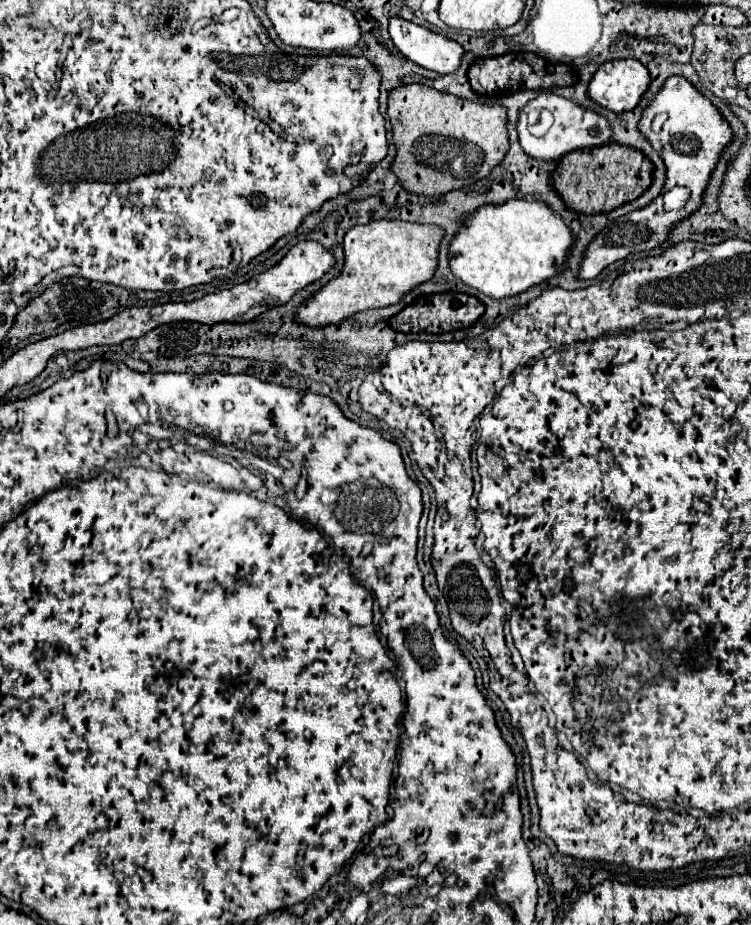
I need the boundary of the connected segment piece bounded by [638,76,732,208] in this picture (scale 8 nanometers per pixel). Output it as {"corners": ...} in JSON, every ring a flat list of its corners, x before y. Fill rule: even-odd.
{"corners":[[670,76,660,88,660,92,652,98,652,102,644,108,638,130,648,140,648,144,664,158,666,182,662,188,670,190,678,184,684,184,688,190,692,190,688,206,692,204,692,208,696,208,702,202,702,192,708,184,710,172,714,170,722,148,732,140,732,130,726,120,712,106,712,102,708,102,686,78],[662,112,668,114,668,120,664,122,660,132,654,132,652,120],[664,148,668,148,668,152,664,152]]}

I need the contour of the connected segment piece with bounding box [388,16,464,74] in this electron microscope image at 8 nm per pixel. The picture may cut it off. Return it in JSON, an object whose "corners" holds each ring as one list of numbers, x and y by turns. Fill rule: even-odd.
{"corners":[[398,16,390,18,388,34,408,60,440,74,454,72,464,54,458,42]]}

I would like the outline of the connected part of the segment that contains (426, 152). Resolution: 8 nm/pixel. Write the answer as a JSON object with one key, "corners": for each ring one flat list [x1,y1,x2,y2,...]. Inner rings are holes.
{"corners":[[406,84,390,90,388,118,396,144,392,172,410,194,436,196,464,188,490,174,508,152,506,108,442,94,426,84]]}

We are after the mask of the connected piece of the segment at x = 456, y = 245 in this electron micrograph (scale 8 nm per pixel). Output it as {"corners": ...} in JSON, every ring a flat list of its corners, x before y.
{"corners":[[508,200,504,204,484,204,464,218,456,236,448,248,448,260,452,274,466,286,484,292,490,298,508,298,528,290,552,278,566,262,566,252,572,246,572,232,548,206,542,202,528,200]]}

